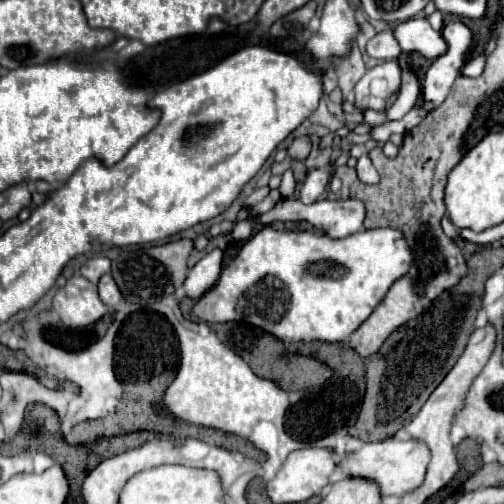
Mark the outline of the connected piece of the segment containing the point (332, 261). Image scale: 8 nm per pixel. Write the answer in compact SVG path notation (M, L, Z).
M264 227L244 243L240 255L236 255L220 273L216 285L194 303L192 313L206 323L246 321L282 341L344 343L370 317L394 281L410 271L412 261L414 253L408 247L404 233L392 227L366 229L344 239L332 239L314 231L278 231Z

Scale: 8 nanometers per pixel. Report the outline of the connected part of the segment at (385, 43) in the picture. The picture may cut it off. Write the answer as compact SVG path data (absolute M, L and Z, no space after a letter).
M384 29L380 33L376 33L368 45L366 45L366 53L370 57L376 57L376 59L396 59L402 49L394 37L394 31L392 29Z

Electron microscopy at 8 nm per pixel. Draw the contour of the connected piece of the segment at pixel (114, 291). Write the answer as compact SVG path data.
M110 273L102 275L102 279L100 279L100 283L98 283L98 291L100 291L100 299L102 299L106 305L110 305L110 307L118 305L118 301L122 299L120 289L118 289L118 285L116 285L116 281L114 281L114 277L112 277Z

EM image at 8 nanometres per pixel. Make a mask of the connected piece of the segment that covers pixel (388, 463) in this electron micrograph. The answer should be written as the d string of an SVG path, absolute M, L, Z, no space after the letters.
M384 439L378 443L366 443L360 451L348 453L342 461L342 469L346 475L360 475L368 479L376 479L382 489L382 495L406 495L420 487L426 477L426 467L430 463L430 451L424 441L418 439Z

